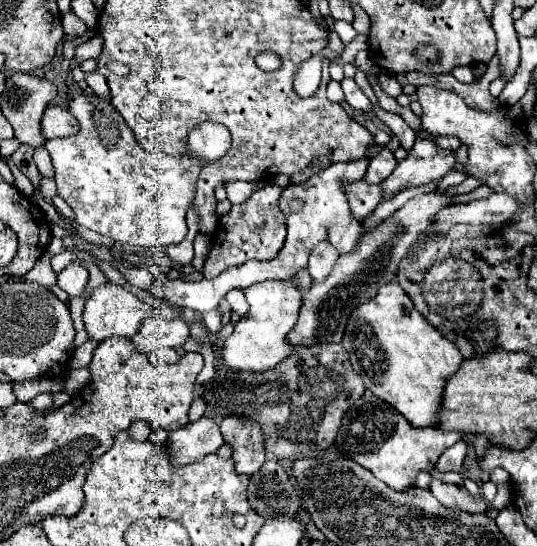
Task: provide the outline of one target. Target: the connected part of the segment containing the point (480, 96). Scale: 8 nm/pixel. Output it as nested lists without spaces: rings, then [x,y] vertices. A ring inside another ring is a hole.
[[[497,55],[491,59],[491,67],[485,71],[485,75],[481,79],[477,79],[475,83],[463,85],[459,81],[455,81],[449,73],[447,75],[431,75],[435,79],[435,85],[441,89],[449,89],[453,93],[457,93],[459,97],[463,95],[465,103],[473,109],[479,111],[493,111],[499,109],[499,101],[489,93],[489,83],[493,79],[499,77],[499,63],[497,63]]]

